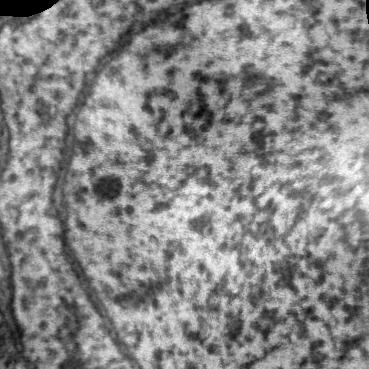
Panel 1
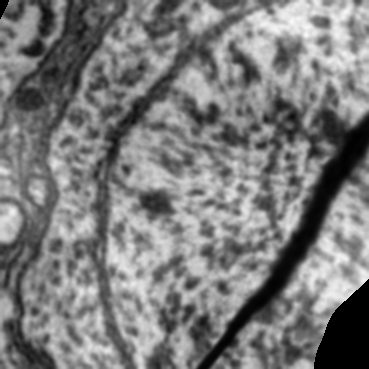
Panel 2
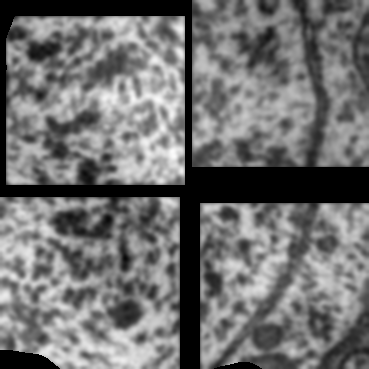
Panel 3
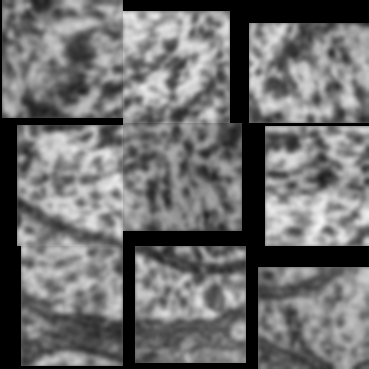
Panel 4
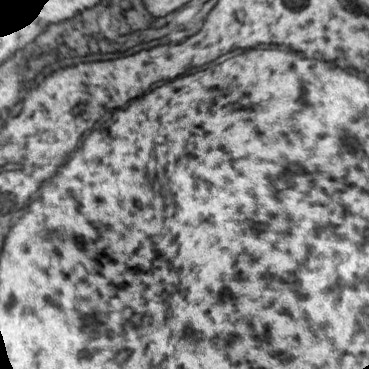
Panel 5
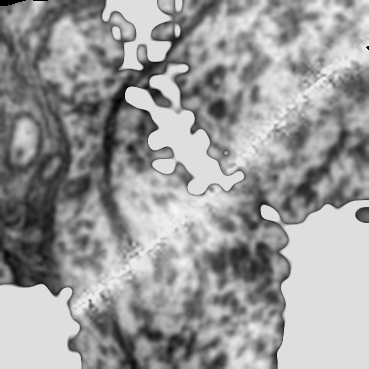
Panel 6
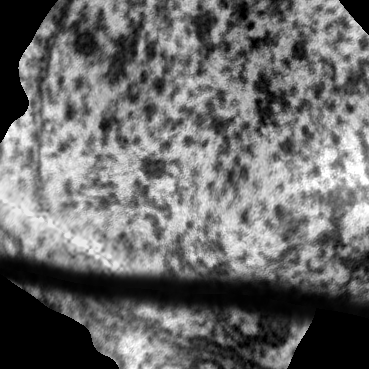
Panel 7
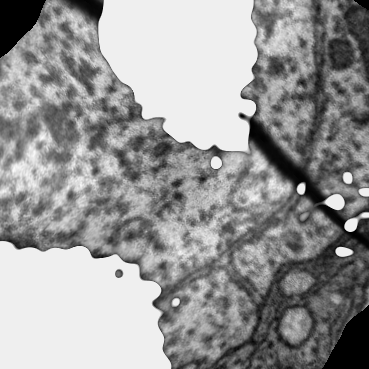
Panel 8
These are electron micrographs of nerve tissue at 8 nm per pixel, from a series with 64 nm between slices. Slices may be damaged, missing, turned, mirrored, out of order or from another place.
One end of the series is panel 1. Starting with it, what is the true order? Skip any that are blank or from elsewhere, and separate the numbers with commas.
1, 2, 8, 4, 6, 3, 5, 7

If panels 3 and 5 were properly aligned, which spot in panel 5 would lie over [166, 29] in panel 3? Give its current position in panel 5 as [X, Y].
[326, 158]

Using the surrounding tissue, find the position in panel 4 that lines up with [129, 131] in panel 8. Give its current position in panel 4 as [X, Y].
[209, 112]

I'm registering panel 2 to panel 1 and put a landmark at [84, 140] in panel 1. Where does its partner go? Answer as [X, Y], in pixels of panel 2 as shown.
[117, 239]

